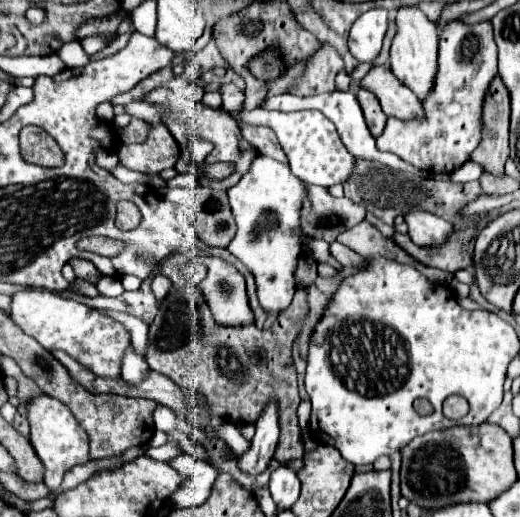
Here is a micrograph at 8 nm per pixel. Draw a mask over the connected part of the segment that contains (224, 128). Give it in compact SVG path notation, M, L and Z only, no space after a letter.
M156 88L156 90L148 92L142 100L148 102L148 104L154 104L154 106L158 106L158 108L162 108L162 122L166 124L166 128L170 130L170 134L176 138L176 142L178 142L178 146L180 146L180 158L178 158L178 162L176 162L176 170L178 170L180 174L186 174L186 172L190 172L190 174L202 174L200 166L192 160L190 150L188 150L188 144L186 144L190 132L196 132L200 138L204 138L204 140L208 140L208 142L214 144L214 150L212 150L212 152L206 156L206 160L204 160L206 164L214 164L214 162L232 162L232 164L234 164L232 176L224 178L222 184L218 184L218 190L228 190L230 186L234 186L234 184L240 180L240 176L244 174L244 170L250 168L250 162L252 162L252 158L256 156L256 150L242 138L238 124L236 124L234 118L228 116L226 112L208 108L206 104L196 104L196 102L178 98L178 96L176 96L172 90L168 90L168 88Z

